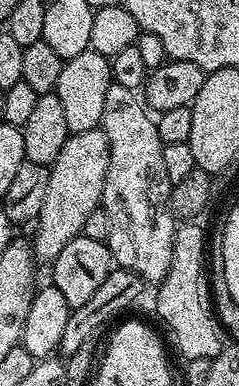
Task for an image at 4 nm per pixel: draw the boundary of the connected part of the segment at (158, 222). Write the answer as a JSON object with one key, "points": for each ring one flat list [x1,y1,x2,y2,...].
{"points":[[112,83,107,89,106,105,103,106,103,119,99,127,107,135,109,147,107,179,104,180,101,196,101,208,110,223,106,245,118,268,131,270,148,284,160,284,170,267,177,223,170,211,172,181,164,166,163,144,159,139,156,120,147,112,144,102,133,89]]}

